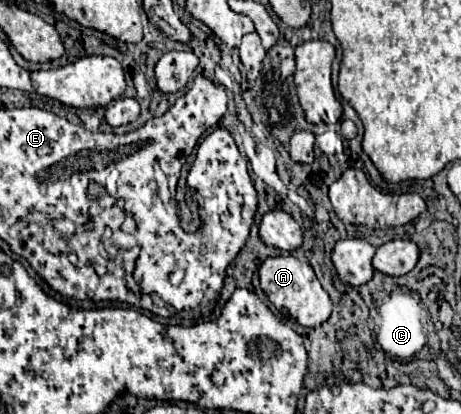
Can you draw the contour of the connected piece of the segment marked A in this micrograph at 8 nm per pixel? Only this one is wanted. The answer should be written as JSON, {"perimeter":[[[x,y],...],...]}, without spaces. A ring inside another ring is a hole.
{"perimeter":[[[292,255],[268,257],[260,265],[260,287],[276,309],[288,307],[290,315],[304,327],[320,327],[332,313],[332,301],[328,293],[322,289],[320,281],[314,275],[314,269],[308,261],[298,261]]]}

